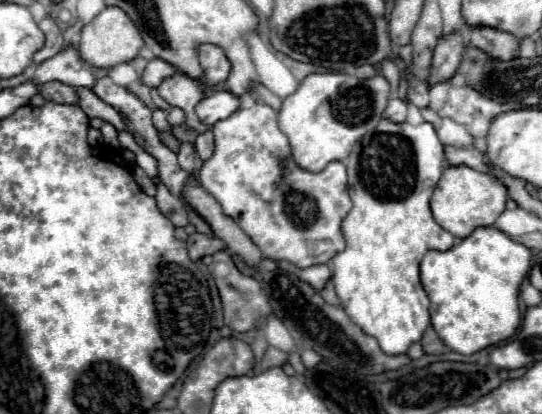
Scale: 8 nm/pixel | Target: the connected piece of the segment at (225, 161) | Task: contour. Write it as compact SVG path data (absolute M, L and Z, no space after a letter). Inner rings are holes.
M258 30L246 36L246 44L260 81L251 84L248 93L241 98L255 101L242 101L238 114L232 114L212 126L216 148L214 156L202 164L200 184L252 238L264 258L286 260L298 268L326 264L334 254L344 250L340 222L352 208L346 166L342 162L330 162L330 166L318 174L298 168L290 154L288 138L280 132L276 118L282 102L298 88L302 80L292 74L292 70L280 60L280 54L272 50L268 40ZM290 192L306 194L316 200L318 216L312 226L300 230L288 220L284 200Z

